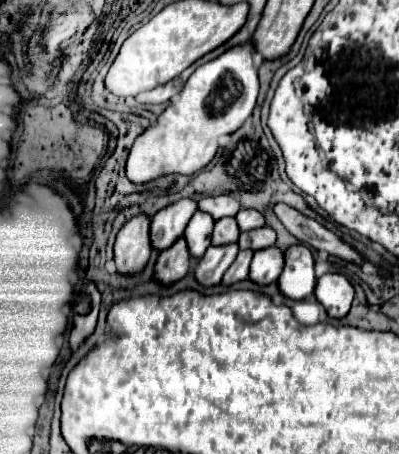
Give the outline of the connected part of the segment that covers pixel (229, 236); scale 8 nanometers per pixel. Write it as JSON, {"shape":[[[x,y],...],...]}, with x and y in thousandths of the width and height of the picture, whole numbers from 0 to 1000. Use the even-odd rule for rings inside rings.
{"shape":[[[559,480],[539,489],[539,507],[534,507],[534,537],[539,542],[569,542],[569,537],[589,537],[599,529],[599,498],[589,489],[589,480]]]}

